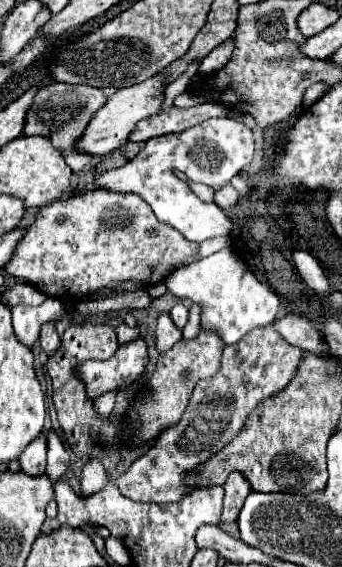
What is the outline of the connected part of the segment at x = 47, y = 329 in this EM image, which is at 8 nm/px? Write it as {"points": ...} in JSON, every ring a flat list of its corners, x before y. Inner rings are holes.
{"points":[[48,320,44,326,42,326,42,334,40,334,40,346,42,350,50,356,56,352,56,348,60,346,60,336,56,332,56,320]]}

